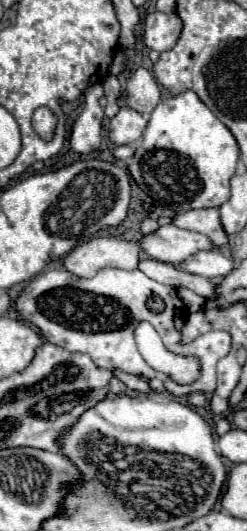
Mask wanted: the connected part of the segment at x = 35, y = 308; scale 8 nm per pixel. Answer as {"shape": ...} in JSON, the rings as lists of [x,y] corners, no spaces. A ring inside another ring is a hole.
{"shape":[[[64,268],[46,270],[32,278],[32,282],[24,288],[20,298],[16,300],[16,308],[20,310],[22,318],[36,326],[40,334],[70,352],[84,352],[88,354],[96,366],[106,370],[122,370],[130,374],[138,374],[144,378],[160,378],[166,390],[174,396],[188,396],[192,392],[212,394],[216,390],[216,364],[222,356],[230,352],[230,336],[228,332],[204,334],[198,336],[190,344],[182,344],[182,328],[188,318],[188,310],[184,302],[178,298],[176,288],[160,284],[148,278],[140,270],[116,270],[104,268],[94,278],[78,278],[66,272]],[[158,296],[164,300],[164,310],[160,314],[152,314],[146,306],[146,300]],[[140,322],[150,322],[154,330],[162,336],[164,346],[176,354],[192,354],[200,358],[202,376],[188,386],[180,386],[170,380],[170,376],[156,372],[150,368],[144,358],[140,356],[136,342],[134,342],[134,328]]]}

